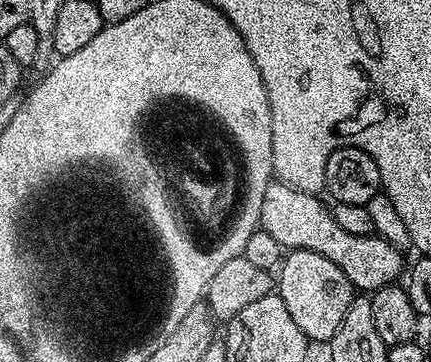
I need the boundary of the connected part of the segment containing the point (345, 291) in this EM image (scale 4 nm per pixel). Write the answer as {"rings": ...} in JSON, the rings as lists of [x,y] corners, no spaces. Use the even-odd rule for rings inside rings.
{"rings":[[[290,250],[283,257],[276,274],[276,293],[282,297],[292,320],[300,327],[300,332],[311,342],[329,343],[332,336],[344,324],[348,308],[354,303],[354,285],[324,256],[311,250]]]}

